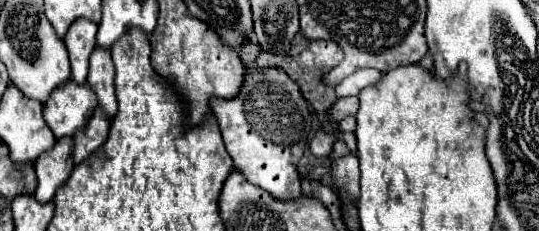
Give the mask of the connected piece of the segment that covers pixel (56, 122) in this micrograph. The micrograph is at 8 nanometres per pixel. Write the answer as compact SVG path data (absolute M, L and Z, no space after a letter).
M69 79L49 95L43 107L43 117L55 137L61 139L85 127L95 107L97 95L93 95L91 87L87 83L79 85Z

